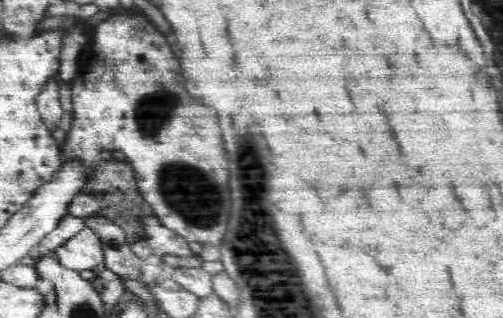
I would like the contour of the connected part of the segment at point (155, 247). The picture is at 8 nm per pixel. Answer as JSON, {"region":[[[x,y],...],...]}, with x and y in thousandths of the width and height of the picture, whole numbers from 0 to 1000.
{"region":[[[294,673],[294,679],[284,679],[284,689],[284,714],[290,723],[288,755],[302,783],[304,802],[306,796],[324,796],[324,789],[360,808],[386,802],[374,777],[374,758],[326,714],[308,676]]]}

